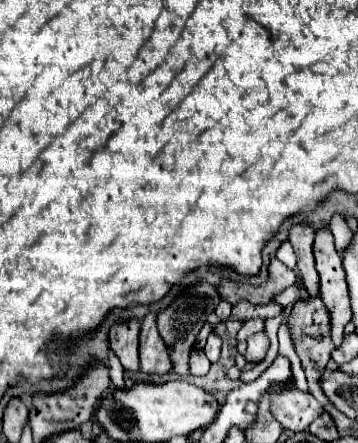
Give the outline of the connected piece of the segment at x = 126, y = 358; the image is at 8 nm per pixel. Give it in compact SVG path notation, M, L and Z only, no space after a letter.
M131 318L127 322L113 324L109 332L109 346L119 356L125 370L139 368L139 326L141 322Z

